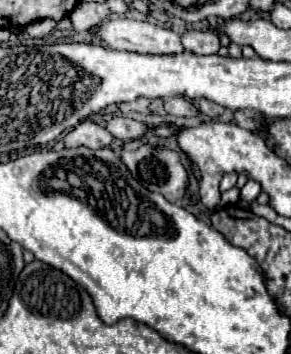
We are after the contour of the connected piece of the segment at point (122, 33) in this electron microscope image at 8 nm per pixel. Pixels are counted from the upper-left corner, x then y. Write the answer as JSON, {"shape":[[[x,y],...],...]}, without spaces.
{"shape":[[[114,17],[98,29],[110,49],[134,51],[142,55],[178,55],[184,51],[180,35],[172,29],[146,21]]]}

